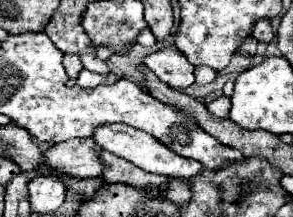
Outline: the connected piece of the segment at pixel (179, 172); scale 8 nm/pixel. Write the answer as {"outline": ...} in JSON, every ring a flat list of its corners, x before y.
{"outline":[[104,124,104,126,96,128,92,138,104,150,108,150,108,152,112,152,112,154,136,164,138,168,142,168,146,172,154,172,154,174,164,174,164,176,170,176,170,178,184,178,186,180,190,176,196,176,202,170,200,162,184,158,184,156,178,156,176,152,166,148,162,142,158,142,154,136,150,136,150,134,142,132,142,130,130,128,126,124]]}

